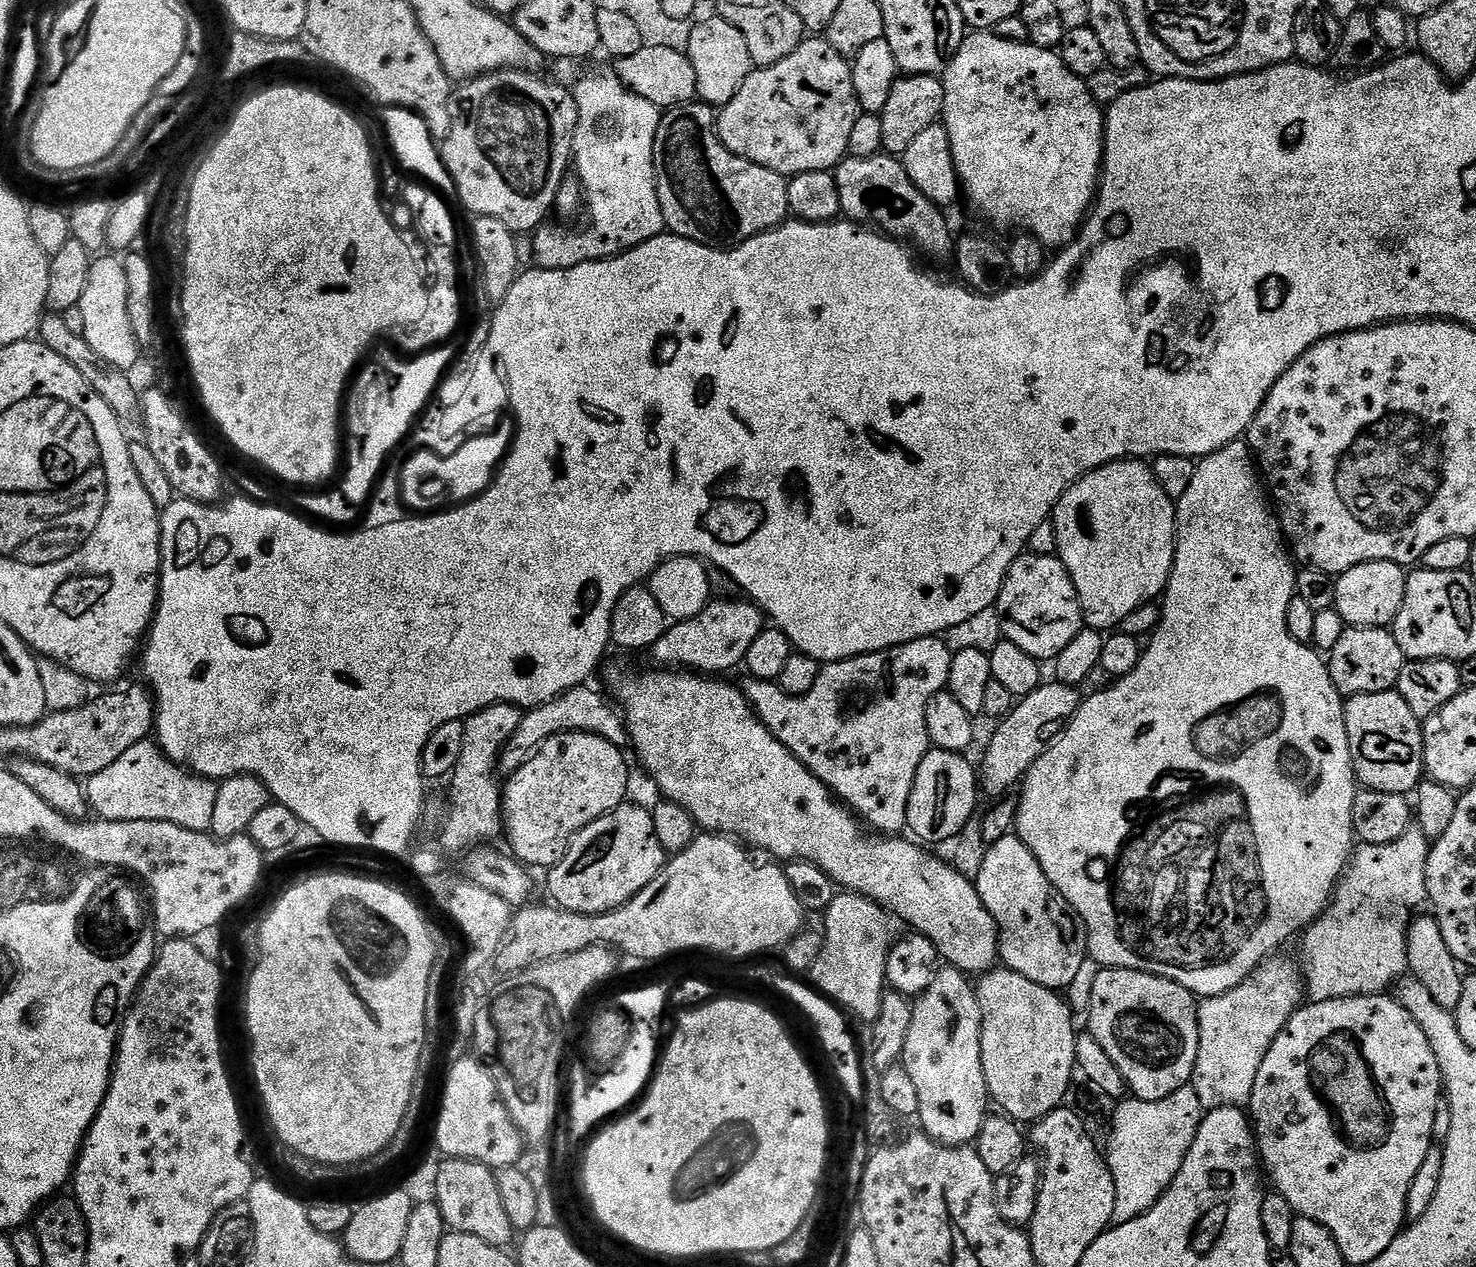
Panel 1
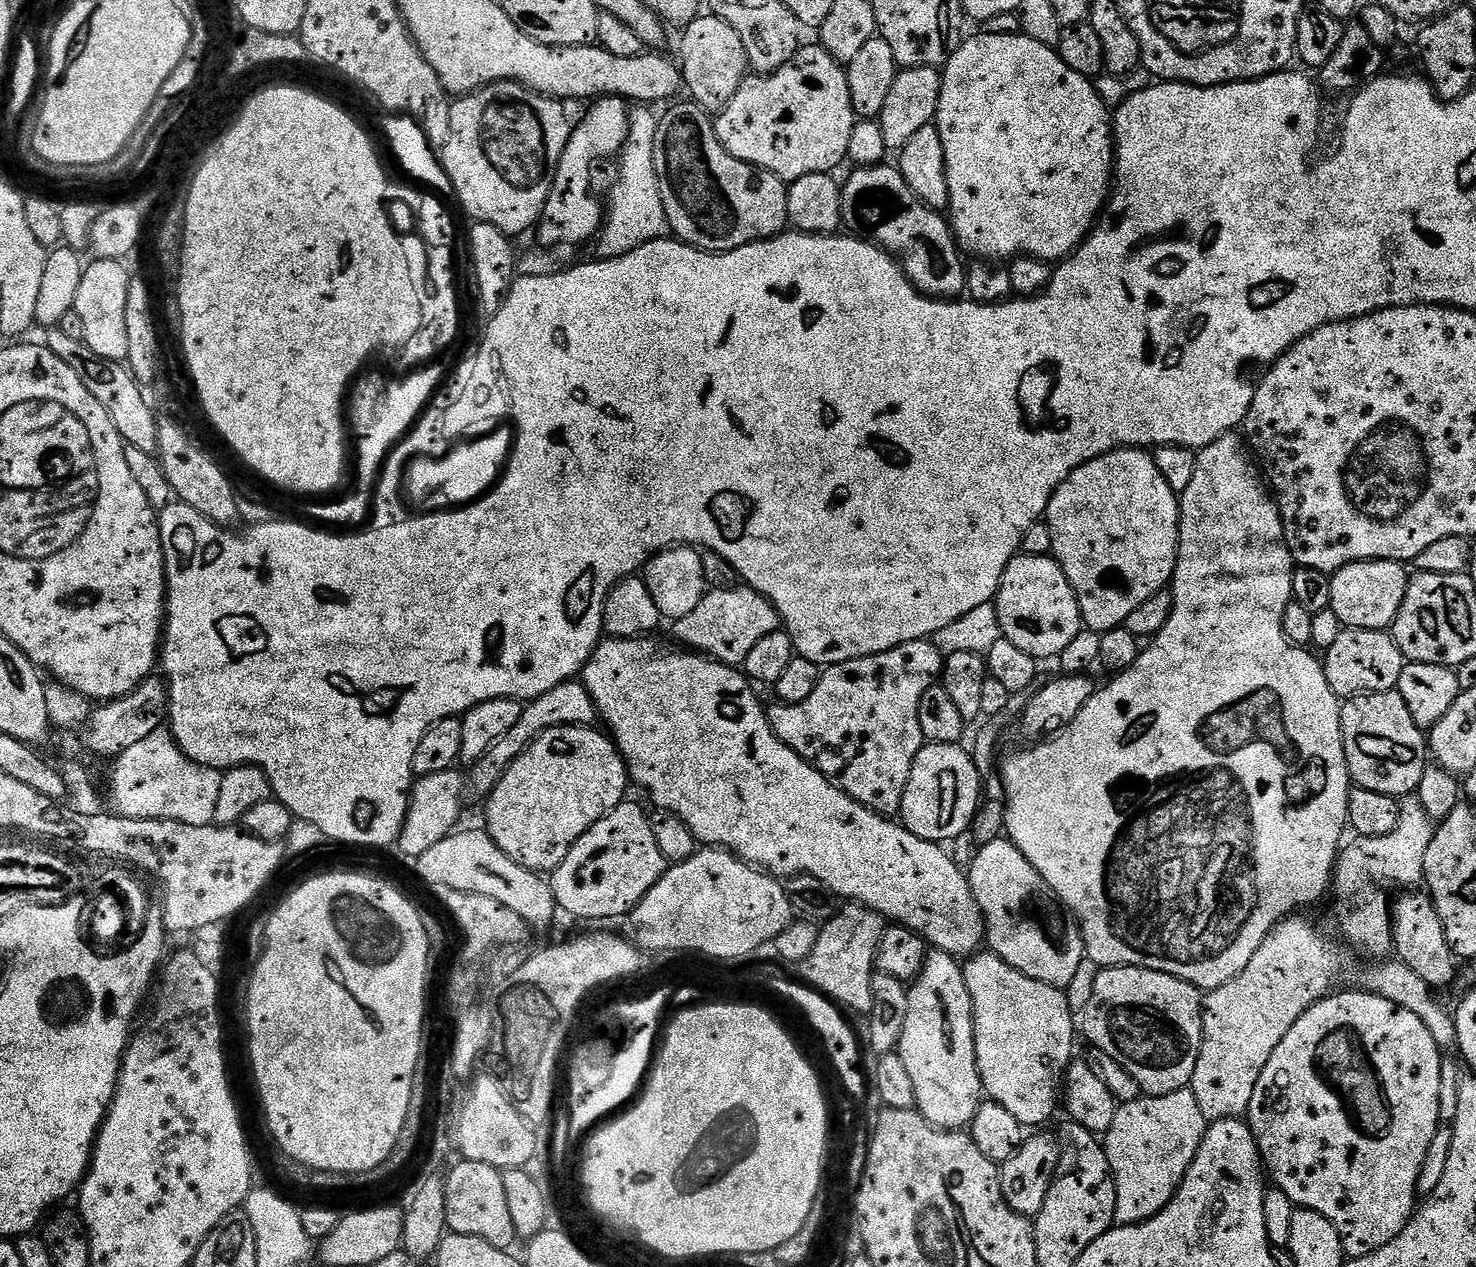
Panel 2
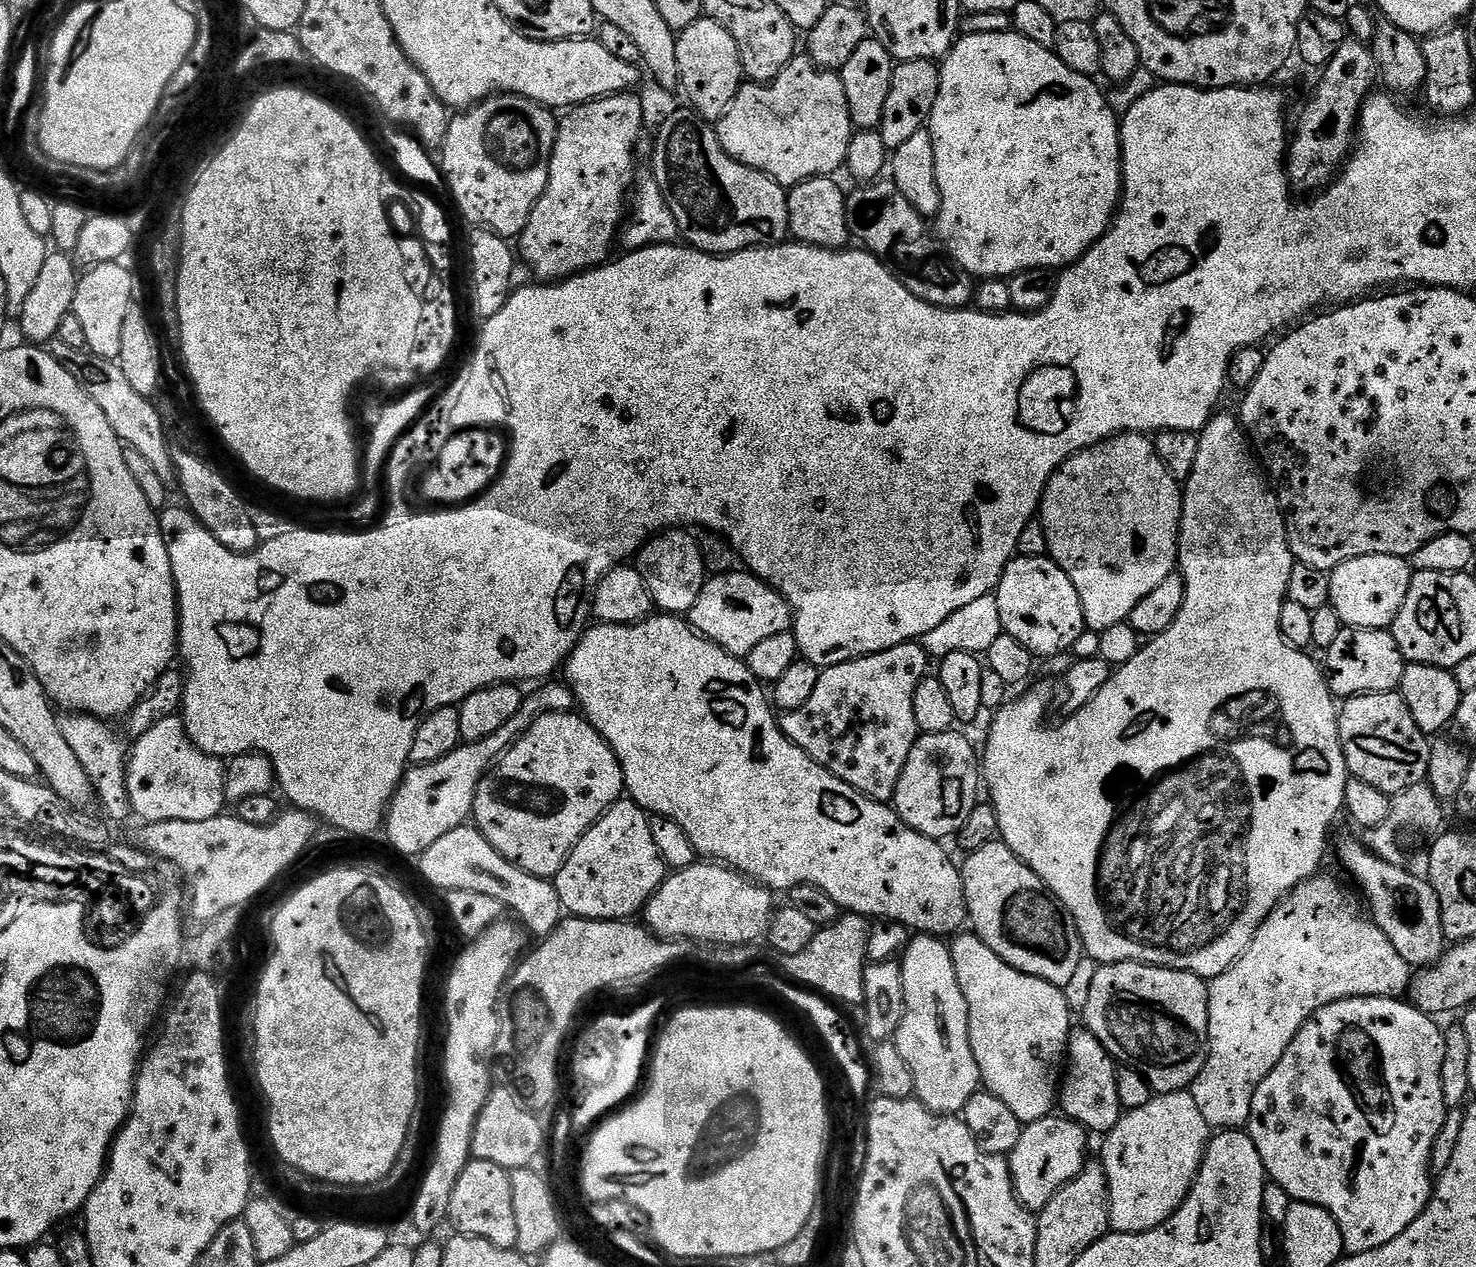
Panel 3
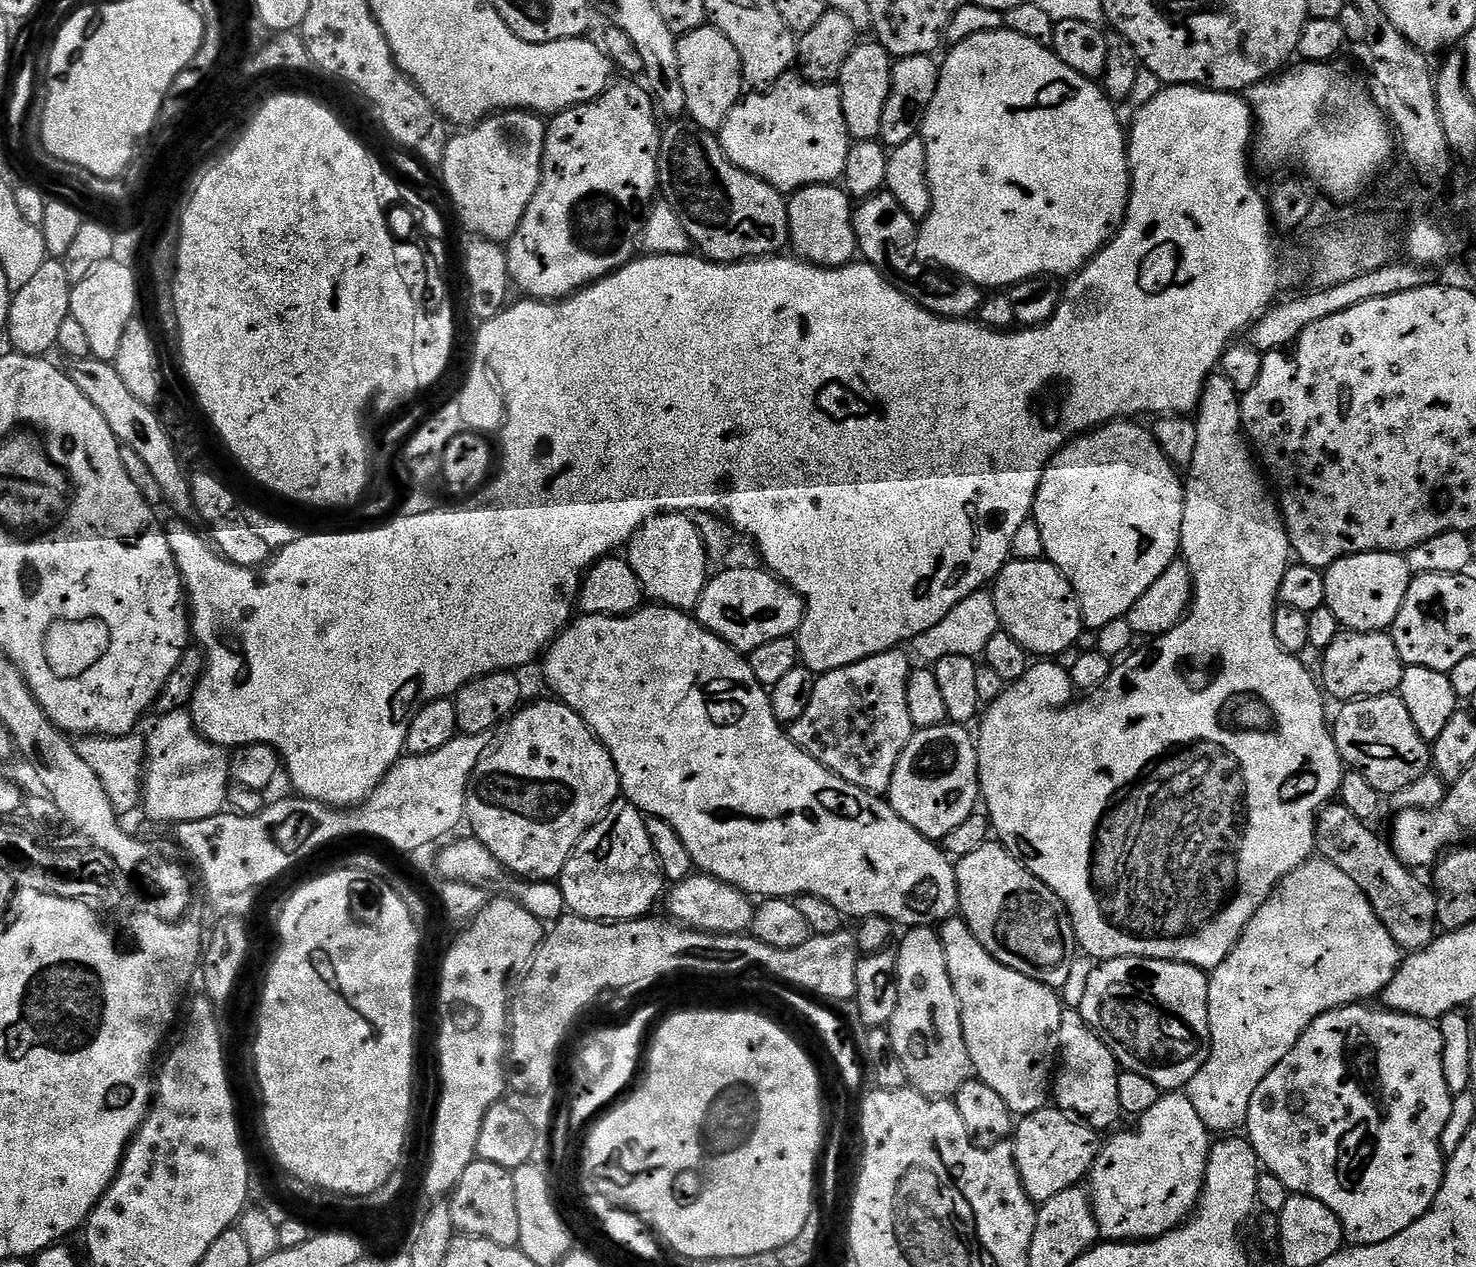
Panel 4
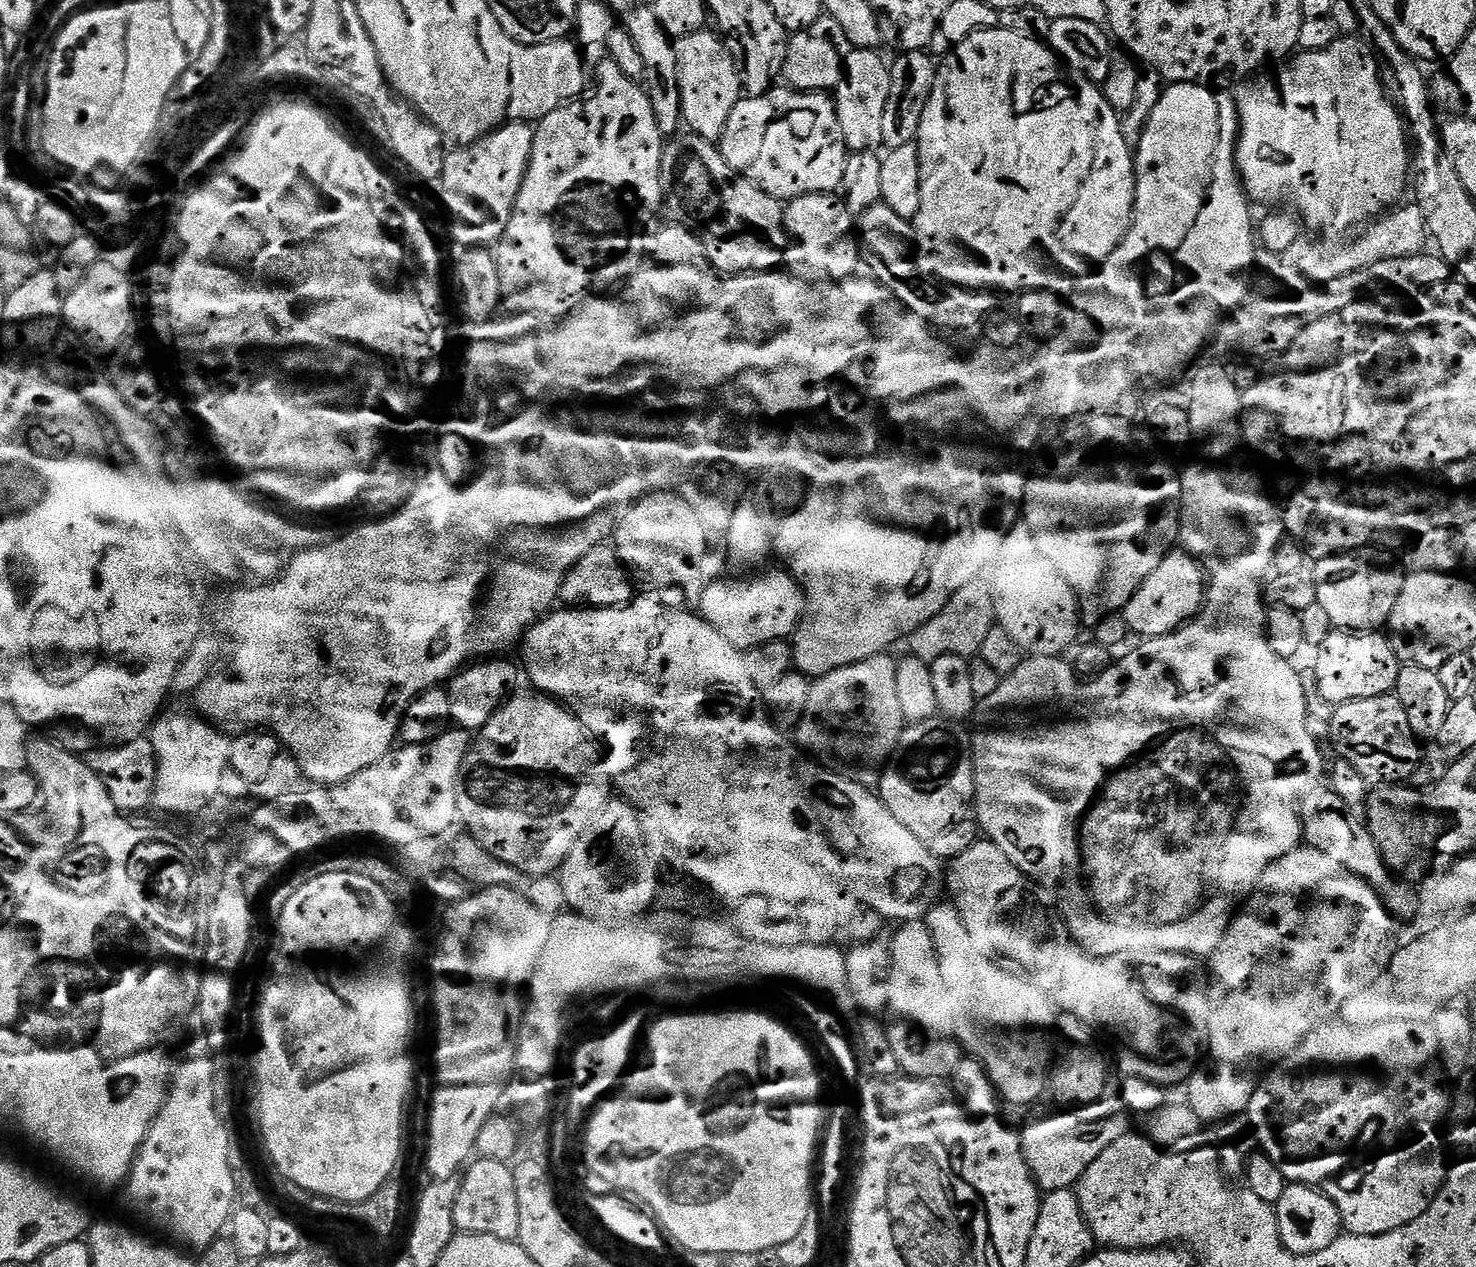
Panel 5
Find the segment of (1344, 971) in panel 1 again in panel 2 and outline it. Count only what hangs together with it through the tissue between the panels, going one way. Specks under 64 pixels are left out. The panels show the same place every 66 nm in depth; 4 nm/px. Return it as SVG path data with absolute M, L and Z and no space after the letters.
M1408 798L1401 803L1398 824L1394 826L1394 830L1390 830L1390 834L1356 836L1349 848L1348 845L1341 847L1336 866L1332 869L1330 892L1331 895L1336 895L1336 924L1346 943L1353 944L1358 951L1365 952L1368 956L1376 956L1372 958L1384 958L1393 951L1390 900L1389 897L1384 897L1379 884L1397 884L1400 890L1415 889L1423 881L1426 850L1430 850L1430 842L1435 833L1434 821L1426 814L1426 810L1422 810L1420 801Z

